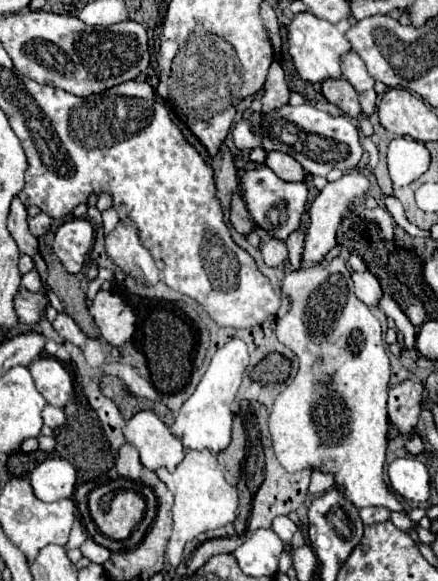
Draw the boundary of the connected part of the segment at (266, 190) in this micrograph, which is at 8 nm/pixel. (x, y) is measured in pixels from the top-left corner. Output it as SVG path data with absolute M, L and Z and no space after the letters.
M259 167L253 171L239 171L239 179L243 185L243 199L247 203L247 209L255 225L267 231L271 237L285 241L289 233L293 233L299 227L301 215L305 213L305 205L307 205L305 183L283 181L269 167Z

